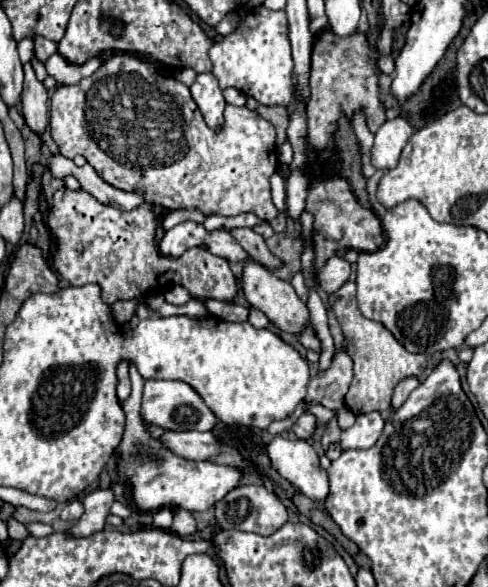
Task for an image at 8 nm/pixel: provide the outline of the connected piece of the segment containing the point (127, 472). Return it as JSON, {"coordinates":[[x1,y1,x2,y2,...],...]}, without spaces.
{"coordinates":[[134,365,130,367,130,379,132,379,132,395,122,405,126,413,126,429,116,449,116,473,130,487,136,509,142,513,154,513,164,507,180,507,194,513,214,507,216,501,220,501,228,491,238,487,242,473,236,467,224,467,210,461,182,459,168,447,164,447,160,439,152,437,140,419,144,379,138,375]]}

